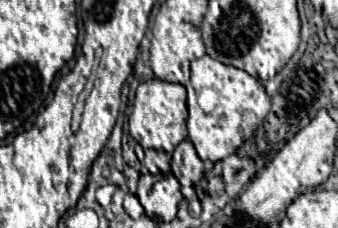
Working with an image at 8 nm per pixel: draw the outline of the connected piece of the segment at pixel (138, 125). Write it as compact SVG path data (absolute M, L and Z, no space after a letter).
M158 78L142 82L138 86L128 124L130 124L130 136L144 150L165 150L167 153L172 153L182 140L188 138L187 120L187 92L184 86L170 84L170 82L164 82Z

